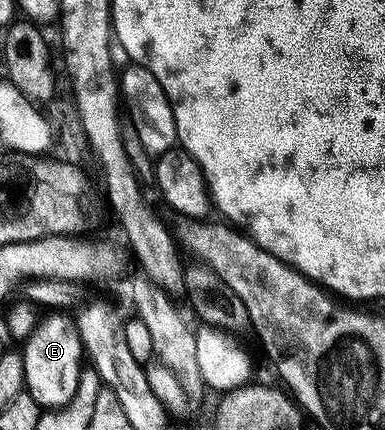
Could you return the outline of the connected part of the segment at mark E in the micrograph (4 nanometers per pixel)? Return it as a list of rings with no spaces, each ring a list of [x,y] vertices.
[[[49,314],[24,341],[21,357],[25,371],[24,391],[35,398],[42,409],[58,410],[69,404],[79,386],[83,371],[83,349],[76,319],[69,314]]]

